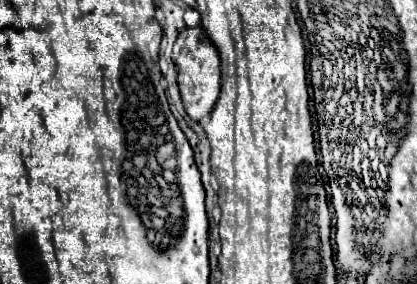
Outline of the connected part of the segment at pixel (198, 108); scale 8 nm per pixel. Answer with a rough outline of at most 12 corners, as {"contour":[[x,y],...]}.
{"contour":[[184,28],[172,60],[186,114],[208,116],[220,58],[202,28]]}

